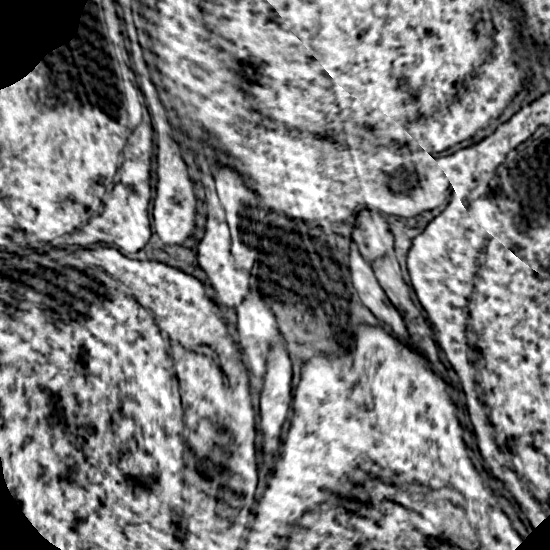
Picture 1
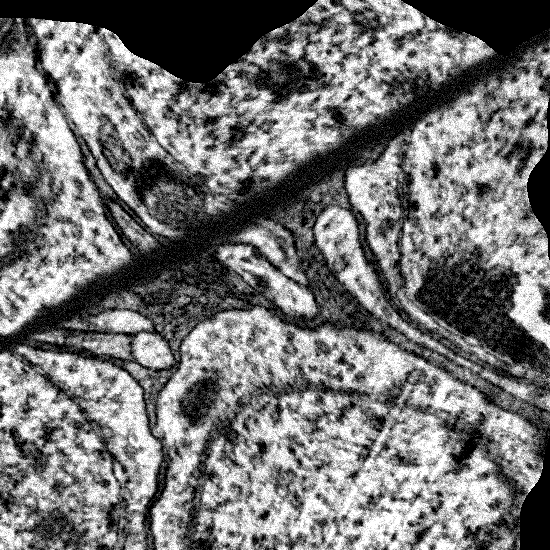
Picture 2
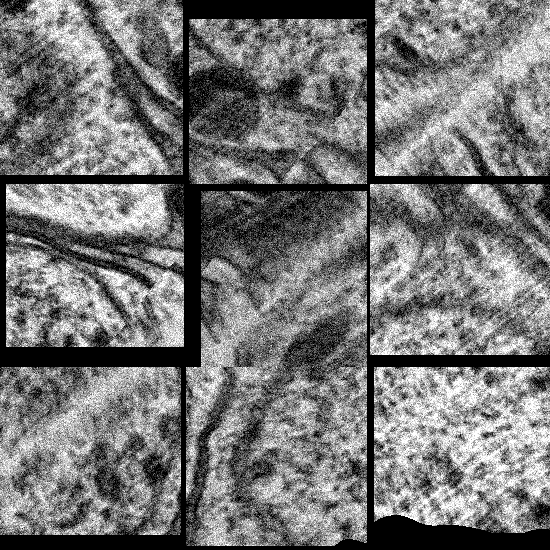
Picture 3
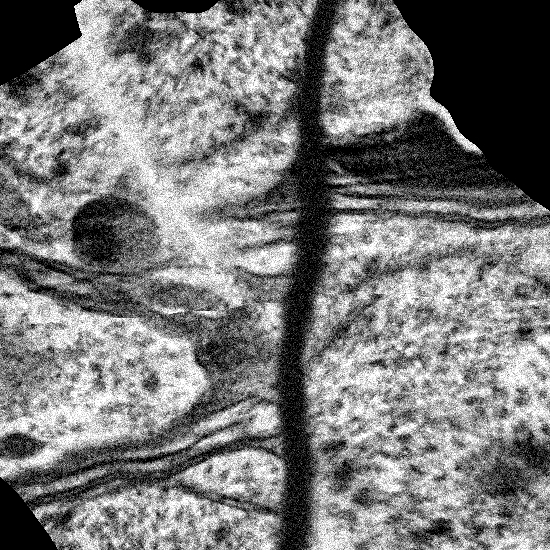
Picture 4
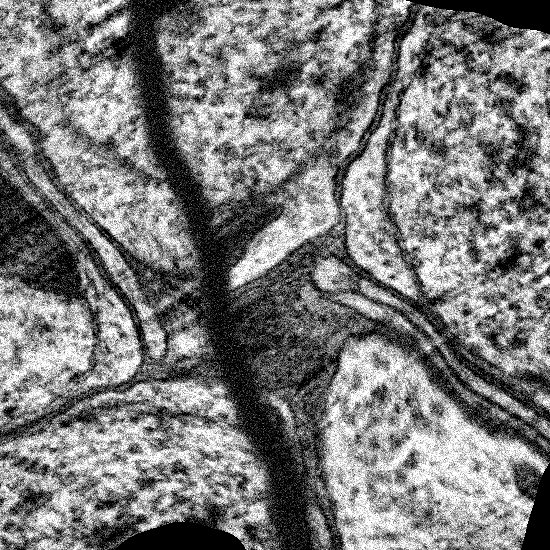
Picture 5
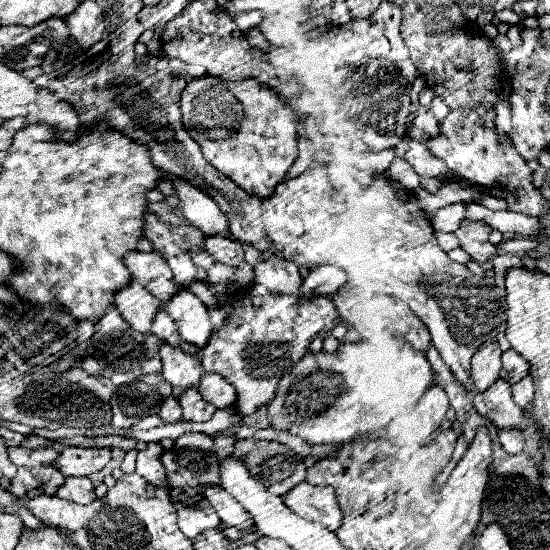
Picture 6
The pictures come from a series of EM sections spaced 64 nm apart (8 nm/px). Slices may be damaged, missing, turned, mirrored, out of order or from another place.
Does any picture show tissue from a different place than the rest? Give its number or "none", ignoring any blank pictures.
6

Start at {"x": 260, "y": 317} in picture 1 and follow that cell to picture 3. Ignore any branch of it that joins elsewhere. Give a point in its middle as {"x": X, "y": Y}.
{"x": 215, "y": 174}

